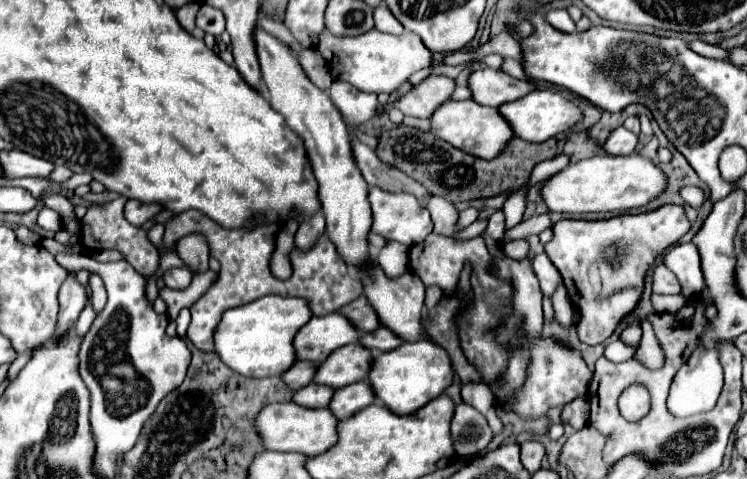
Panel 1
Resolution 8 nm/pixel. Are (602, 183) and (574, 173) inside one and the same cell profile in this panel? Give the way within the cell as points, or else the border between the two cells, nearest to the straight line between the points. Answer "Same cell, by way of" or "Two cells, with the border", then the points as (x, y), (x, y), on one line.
Same cell, by way of (588, 175)

